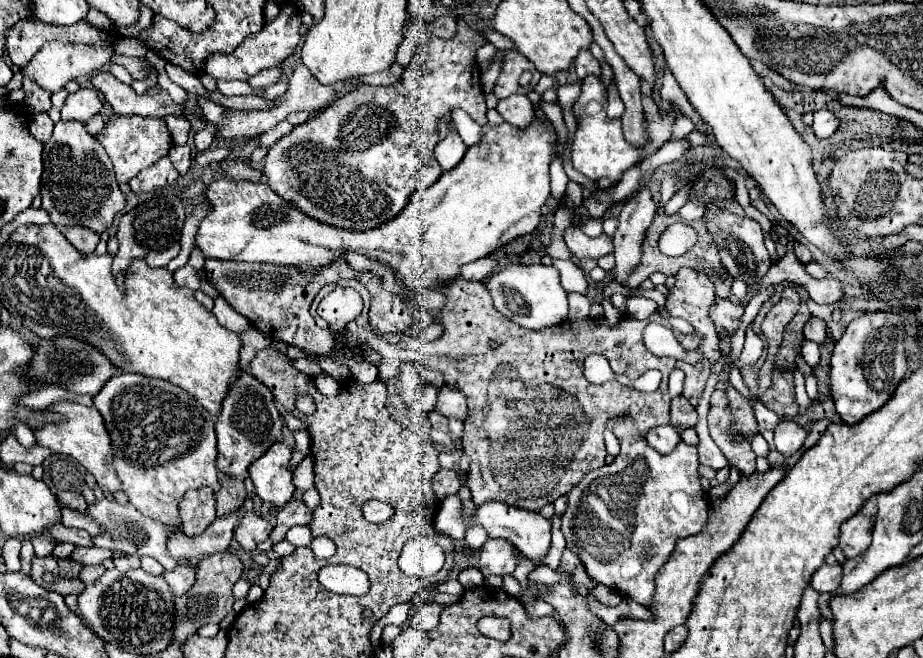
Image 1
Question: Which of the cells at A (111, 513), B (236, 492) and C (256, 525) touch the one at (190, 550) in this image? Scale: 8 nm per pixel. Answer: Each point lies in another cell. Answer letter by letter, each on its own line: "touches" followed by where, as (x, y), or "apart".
A: touches (167, 548)
B: touches (228, 515)
C: touches (236, 525)

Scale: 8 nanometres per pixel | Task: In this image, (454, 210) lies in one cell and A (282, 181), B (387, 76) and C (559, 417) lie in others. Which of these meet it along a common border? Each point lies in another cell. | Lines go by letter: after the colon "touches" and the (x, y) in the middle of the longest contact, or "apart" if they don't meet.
A: touches (346, 227)
B: apart
C: touches (449, 281)

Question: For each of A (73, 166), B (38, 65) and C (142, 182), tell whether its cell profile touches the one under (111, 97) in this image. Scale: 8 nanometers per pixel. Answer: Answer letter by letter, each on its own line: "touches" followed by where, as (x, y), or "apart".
A: apart
B: touches (97, 70)
C: apart

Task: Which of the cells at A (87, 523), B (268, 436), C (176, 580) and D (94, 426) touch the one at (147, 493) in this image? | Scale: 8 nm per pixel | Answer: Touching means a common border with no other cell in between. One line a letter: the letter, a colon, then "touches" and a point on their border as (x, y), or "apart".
A: apart
B: touches (214, 428)
C: apart
D: touches (110, 445)

